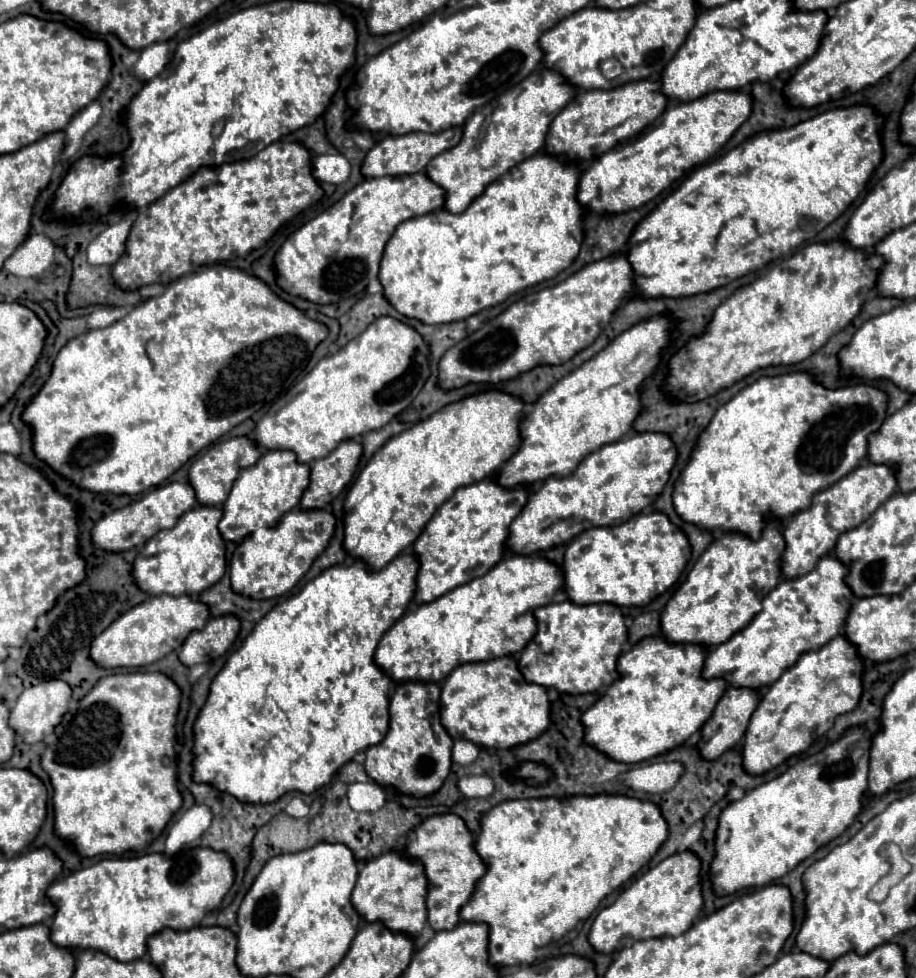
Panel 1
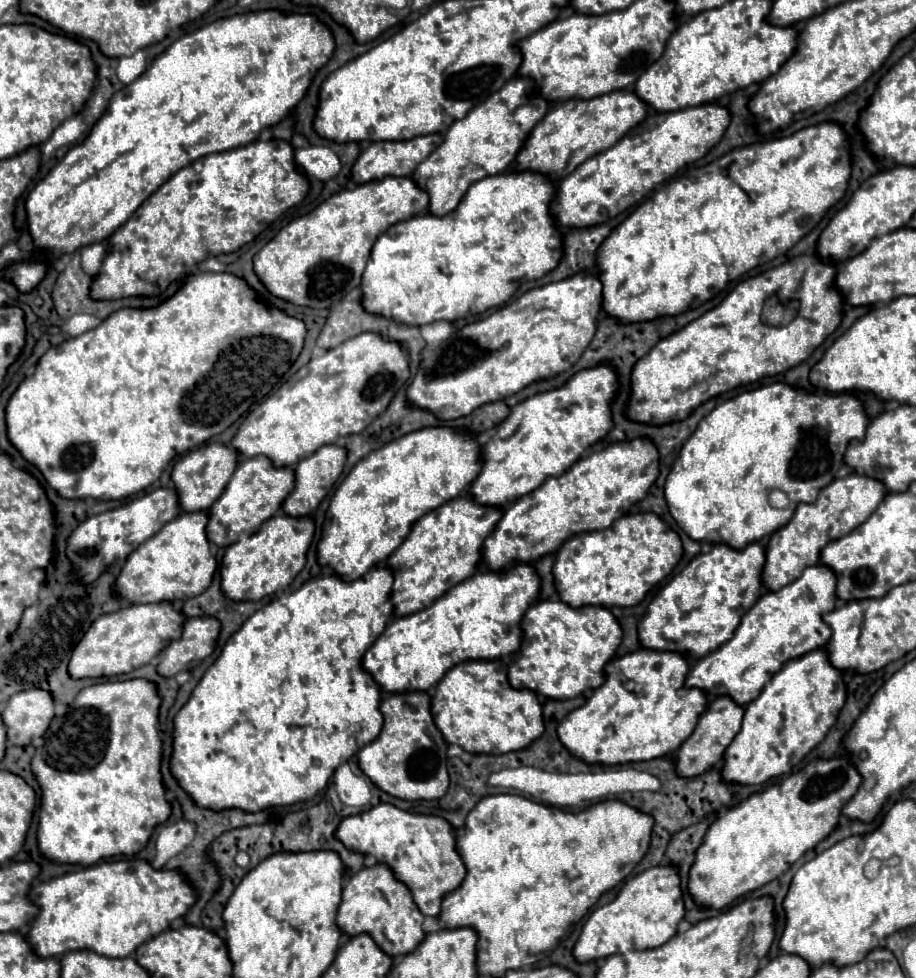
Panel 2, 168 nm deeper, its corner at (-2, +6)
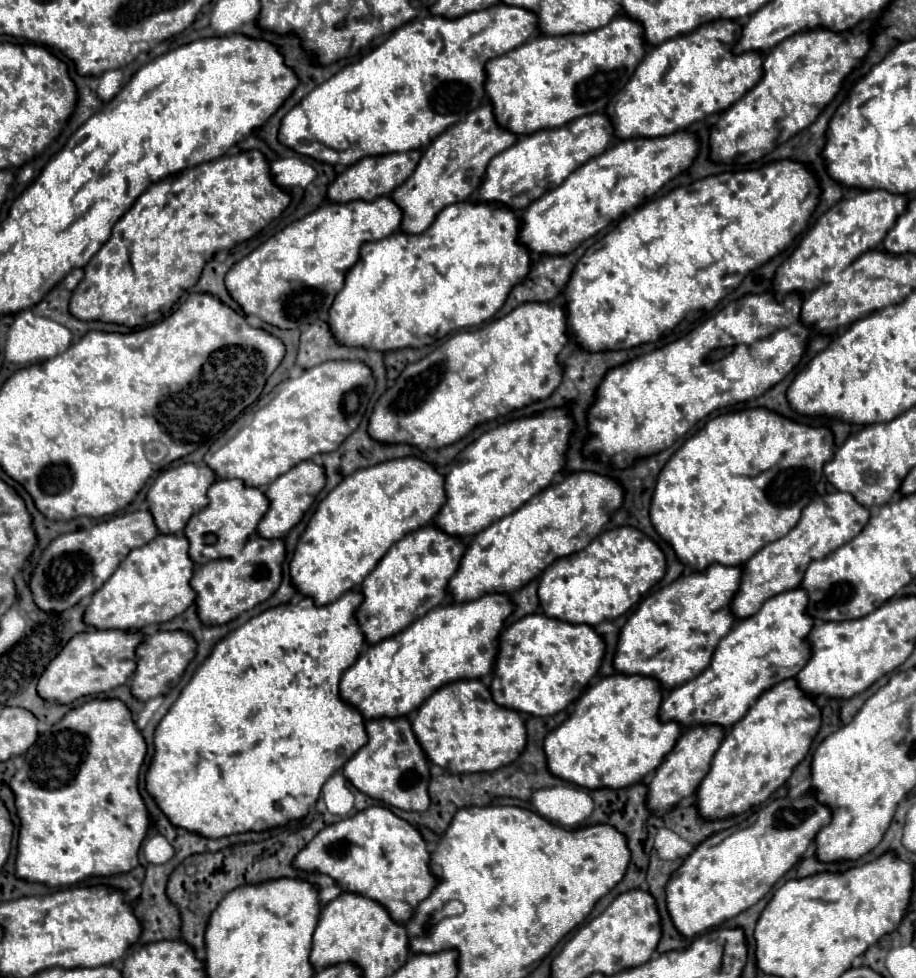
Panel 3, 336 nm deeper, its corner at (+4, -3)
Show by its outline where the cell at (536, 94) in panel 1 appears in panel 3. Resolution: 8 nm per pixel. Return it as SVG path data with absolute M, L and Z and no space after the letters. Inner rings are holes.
M486 102L478 110L470 112L464 122L450 126L442 132L422 154L420 164L414 174L392 192L392 200L402 208L402 230L408 234L420 234L436 220L442 208L470 200L476 196L482 178L486 174L488 162L502 150L510 148L516 142L516 134L502 128L492 112L492 104Z

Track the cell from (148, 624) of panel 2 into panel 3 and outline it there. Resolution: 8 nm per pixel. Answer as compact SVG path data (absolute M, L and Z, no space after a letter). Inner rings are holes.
M86 630L82 634L76 634L62 648L62 652L46 666L46 672L38 680L38 694L46 702L56 700L60 704L70 704L82 696L94 696L94 694L108 692L116 686L122 686L134 674L134 648L138 648L138 644L142 644L142 640L144 640L144 634L140 630L138 632L130 632L130 630Z

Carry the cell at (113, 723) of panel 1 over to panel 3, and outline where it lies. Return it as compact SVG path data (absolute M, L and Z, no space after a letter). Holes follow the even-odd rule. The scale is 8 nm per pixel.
M92 698L72 708L52 726L52 732L42 734L28 750L24 766L10 780L22 822L16 874L28 882L42 882L46 886L72 886L90 876L132 870L138 864L138 850L150 826L150 816L146 816L146 804L138 790L144 758L146 742L132 720L130 708L118 698Z

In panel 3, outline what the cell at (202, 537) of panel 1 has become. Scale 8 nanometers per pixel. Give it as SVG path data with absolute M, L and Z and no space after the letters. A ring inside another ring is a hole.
M158 534L146 546L134 548L118 566L114 576L94 592L84 622L96 628L120 630L142 630L152 622L166 622L194 604L196 592L190 586L192 576L194 564L190 564L190 556L186 556L186 536Z

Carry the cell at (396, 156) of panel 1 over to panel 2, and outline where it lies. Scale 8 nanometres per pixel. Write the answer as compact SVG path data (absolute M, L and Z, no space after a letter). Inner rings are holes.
M434 133L434 135L422 135L422 137L414 137L410 141L378 141L378 143L370 143L360 157L356 159L354 167L352 167L352 181L354 183L370 183L382 177L410 177L414 173L414 169L418 167L418 163L422 163L438 145L442 143L442 135Z

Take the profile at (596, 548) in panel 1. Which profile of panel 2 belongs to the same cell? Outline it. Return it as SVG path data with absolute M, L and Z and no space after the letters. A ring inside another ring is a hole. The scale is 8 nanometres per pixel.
M638 513L616 519L610 527L572 537L564 543L554 561L554 587L570 607L630 607L662 583L682 557L680 537L670 531L658 515Z

